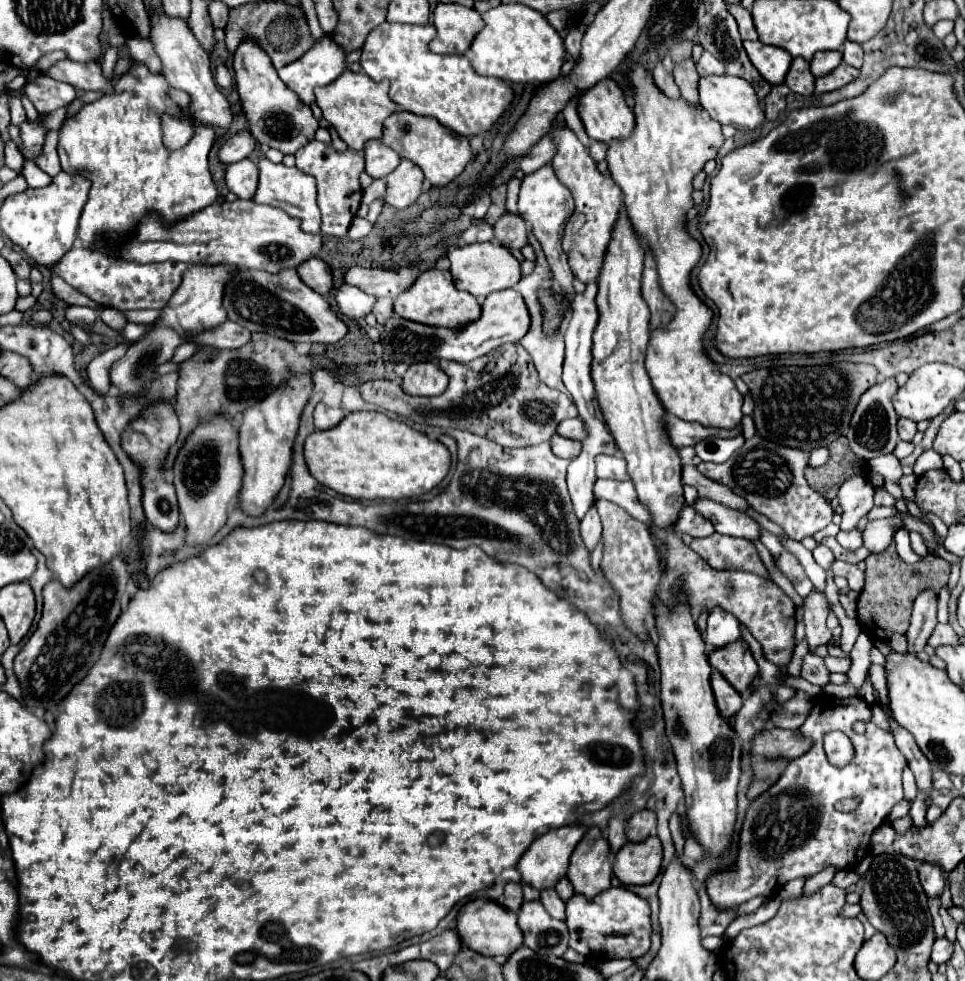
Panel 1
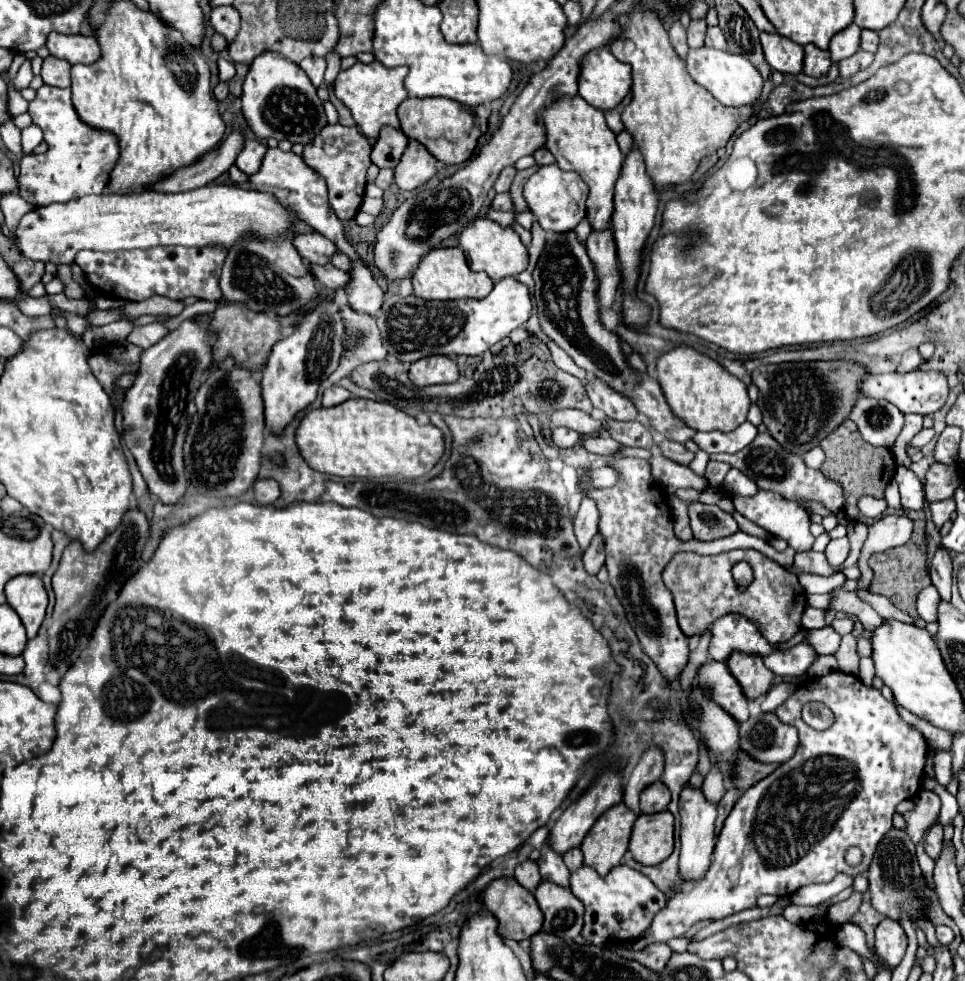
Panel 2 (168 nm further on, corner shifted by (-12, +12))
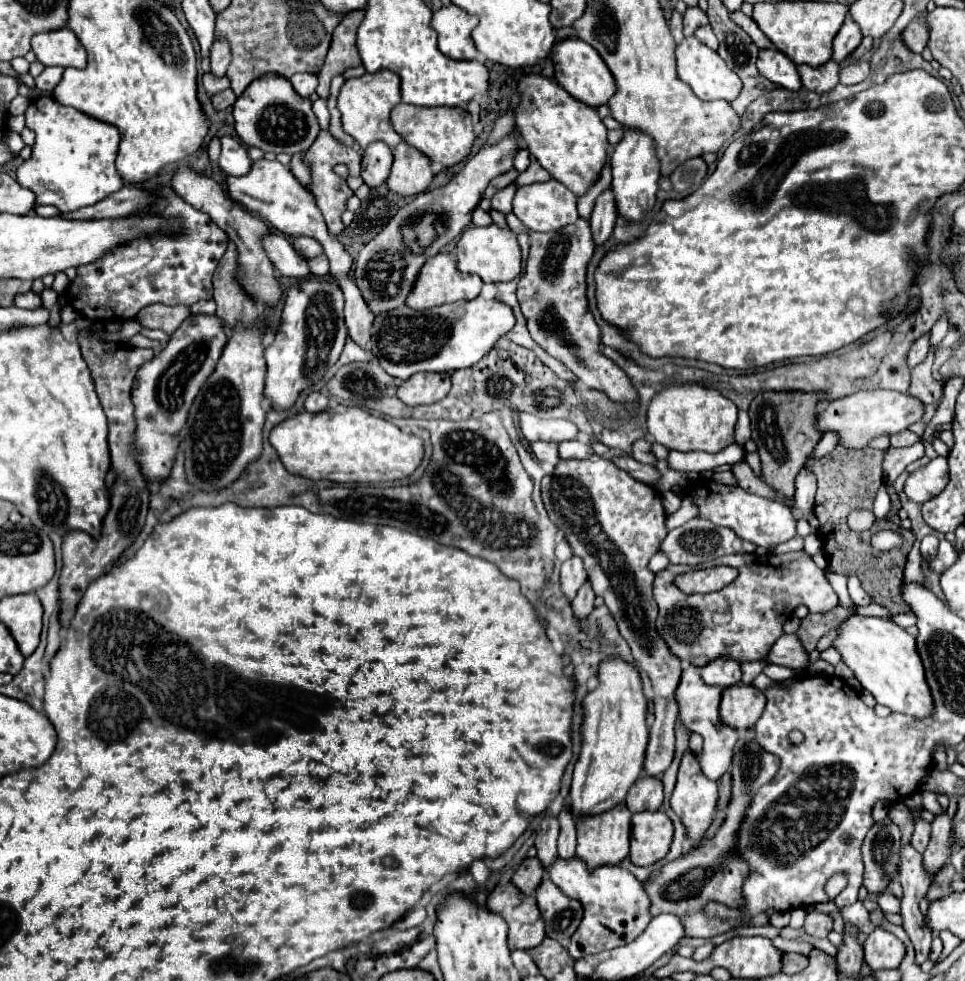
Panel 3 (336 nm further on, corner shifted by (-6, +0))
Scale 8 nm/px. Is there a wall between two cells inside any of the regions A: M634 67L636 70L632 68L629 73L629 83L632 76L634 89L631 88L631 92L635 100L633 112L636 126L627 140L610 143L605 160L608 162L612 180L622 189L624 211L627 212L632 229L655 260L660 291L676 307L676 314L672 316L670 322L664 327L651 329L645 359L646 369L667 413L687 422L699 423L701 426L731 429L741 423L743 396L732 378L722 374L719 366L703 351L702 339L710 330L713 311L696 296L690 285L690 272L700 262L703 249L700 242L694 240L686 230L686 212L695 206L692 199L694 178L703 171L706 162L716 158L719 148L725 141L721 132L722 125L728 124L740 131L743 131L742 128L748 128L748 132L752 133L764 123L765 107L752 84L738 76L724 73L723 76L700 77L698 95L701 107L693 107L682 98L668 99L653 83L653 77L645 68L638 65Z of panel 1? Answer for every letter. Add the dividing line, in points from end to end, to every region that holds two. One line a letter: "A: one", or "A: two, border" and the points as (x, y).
A: two, border (701, 106), (711, 117), (721, 125)

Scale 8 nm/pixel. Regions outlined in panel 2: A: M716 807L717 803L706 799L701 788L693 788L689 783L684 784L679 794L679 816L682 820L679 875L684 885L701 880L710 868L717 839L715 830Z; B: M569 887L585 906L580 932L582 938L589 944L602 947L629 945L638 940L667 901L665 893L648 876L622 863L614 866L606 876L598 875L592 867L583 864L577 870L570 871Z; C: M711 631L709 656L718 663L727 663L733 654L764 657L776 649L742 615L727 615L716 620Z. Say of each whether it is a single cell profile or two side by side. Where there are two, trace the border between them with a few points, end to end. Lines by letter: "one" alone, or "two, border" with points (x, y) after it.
A: one
B: one
C: one

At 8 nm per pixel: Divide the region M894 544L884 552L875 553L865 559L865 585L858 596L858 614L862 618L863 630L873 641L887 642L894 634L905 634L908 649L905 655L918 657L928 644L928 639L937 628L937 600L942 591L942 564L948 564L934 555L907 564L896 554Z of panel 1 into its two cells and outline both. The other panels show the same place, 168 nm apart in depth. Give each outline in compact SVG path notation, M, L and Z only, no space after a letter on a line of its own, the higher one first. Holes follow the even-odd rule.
M894 544L884 552L875 553L865 559L865 585L858 596L858 614L862 618L863 630L873 641L887 642L894 634L905 634L910 625L912 609L916 597L923 590L931 590L939 595L942 591L942 564L948 564L934 555L921 557L921 560L907 564L896 554Z
M923 590L916 597L908 630L905 632L908 649L905 655L918 657L928 644L928 639L937 628L938 595L931 590Z

